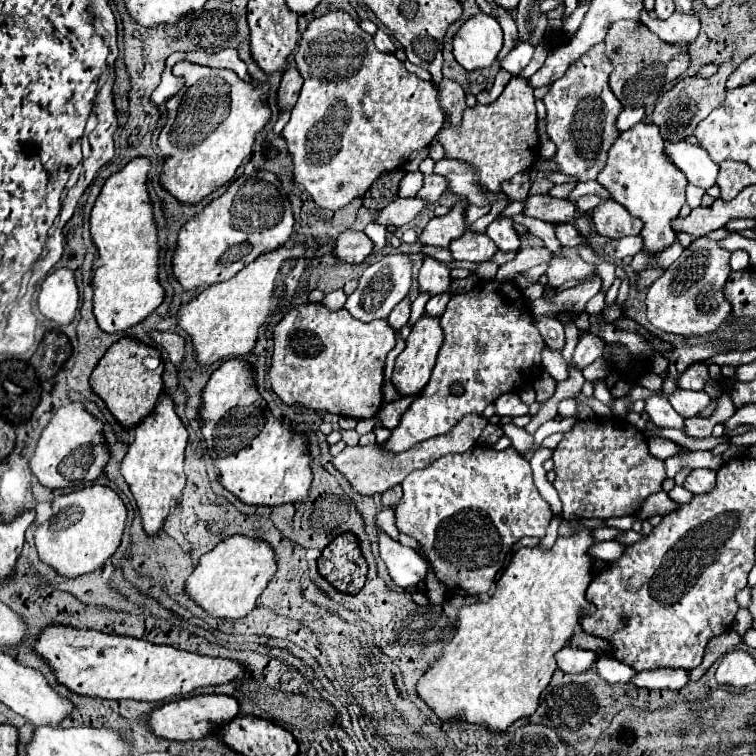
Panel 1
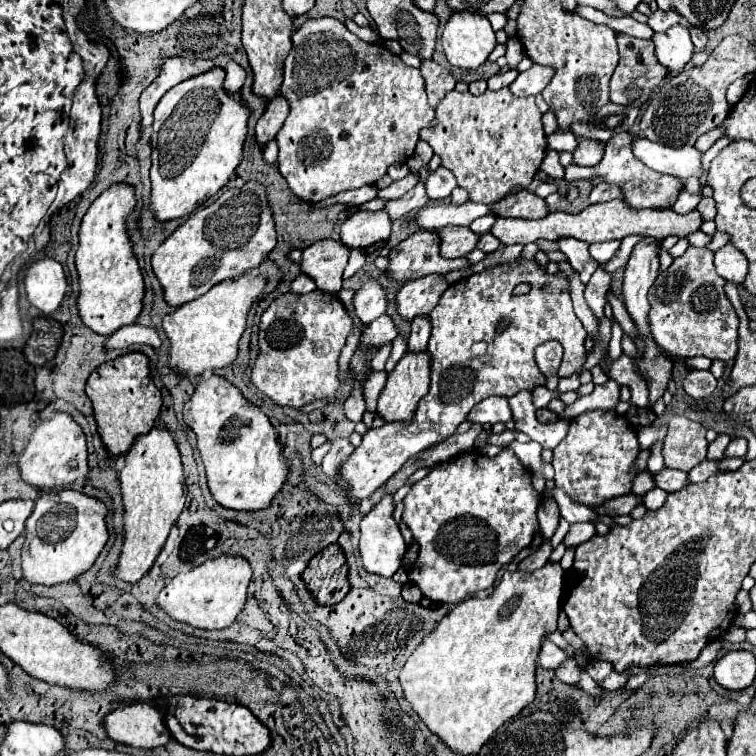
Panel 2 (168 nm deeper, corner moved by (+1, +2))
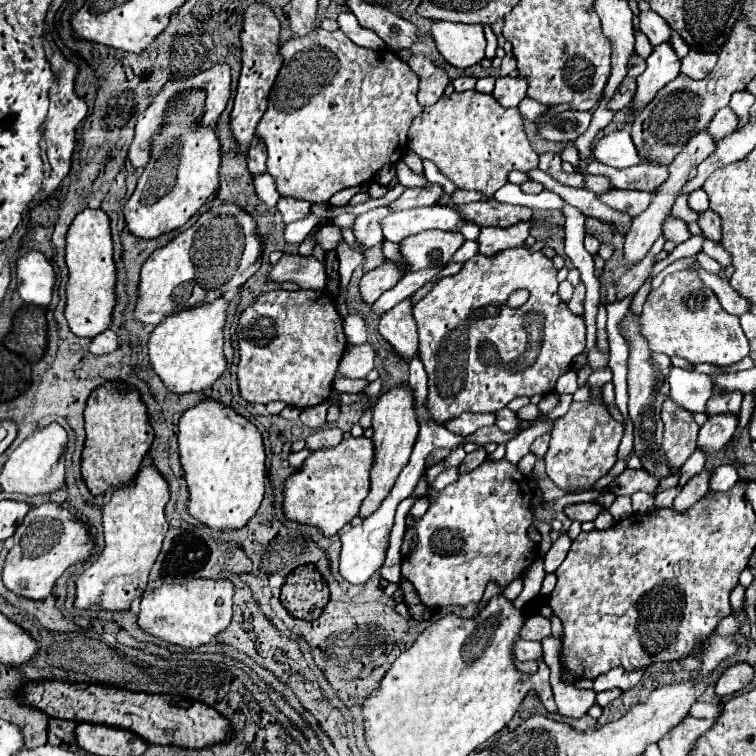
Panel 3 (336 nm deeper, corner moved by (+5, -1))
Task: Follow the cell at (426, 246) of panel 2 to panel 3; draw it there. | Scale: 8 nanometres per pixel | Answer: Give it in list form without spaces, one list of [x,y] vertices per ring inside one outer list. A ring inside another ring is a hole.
[[[382,263],[380,267],[368,271],[362,279],[360,279],[360,295],[364,299],[364,303],[372,305],[384,291],[388,291],[390,287],[394,287],[402,277],[404,277],[406,265],[398,267],[394,263]]]

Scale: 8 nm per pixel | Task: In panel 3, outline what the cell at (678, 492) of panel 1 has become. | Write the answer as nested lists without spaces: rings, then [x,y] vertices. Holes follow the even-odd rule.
[[[634,493],[632,495],[632,509],[634,509],[634,513],[654,511],[654,497],[648,493]]]

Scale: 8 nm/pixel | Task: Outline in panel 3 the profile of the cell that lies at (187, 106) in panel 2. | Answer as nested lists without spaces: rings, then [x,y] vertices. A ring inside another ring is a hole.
[[[204,91],[182,95],[170,107],[164,129],[154,137],[152,159],[138,177],[132,197],[124,205],[124,221],[132,235],[140,239],[156,239],[180,229],[218,189],[220,143],[212,127],[196,125],[202,109]]]

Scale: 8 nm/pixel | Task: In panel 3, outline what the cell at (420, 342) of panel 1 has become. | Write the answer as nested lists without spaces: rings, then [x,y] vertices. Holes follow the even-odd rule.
[[[394,387],[388,393],[384,393],[376,405],[374,405],[374,419],[372,419],[372,441],[374,441],[374,465],[370,471],[370,493],[364,499],[360,507],[360,517],[366,519],[370,517],[378,505],[388,497],[390,489],[394,487],[396,477],[404,469],[404,465],[410,459],[412,447],[418,437],[418,421],[416,421],[416,411],[414,411],[414,399],[412,399],[412,389],[410,387]]]

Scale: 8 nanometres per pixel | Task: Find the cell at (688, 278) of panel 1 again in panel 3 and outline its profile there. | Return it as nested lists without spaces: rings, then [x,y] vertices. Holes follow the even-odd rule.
[[[678,271],[664,279],[664,283],[654,289],[640,317],[640,329],[644,339],[648,341],[650,351],[664,355],[678,355],[696,363],[712,363],[718,367],[726,367],[744,359],[750,351],[748,339],[740,327],[738,317],[728,315],[716,295],[706,287],[694,271]]]

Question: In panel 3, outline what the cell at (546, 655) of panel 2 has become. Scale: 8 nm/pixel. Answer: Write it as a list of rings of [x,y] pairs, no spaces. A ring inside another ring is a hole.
[[[518,639],[514,643],[514,651],[512,651],[516,661],[536,661],[538,657],[542,657],[542,645],[538,641],[524,641]]]

